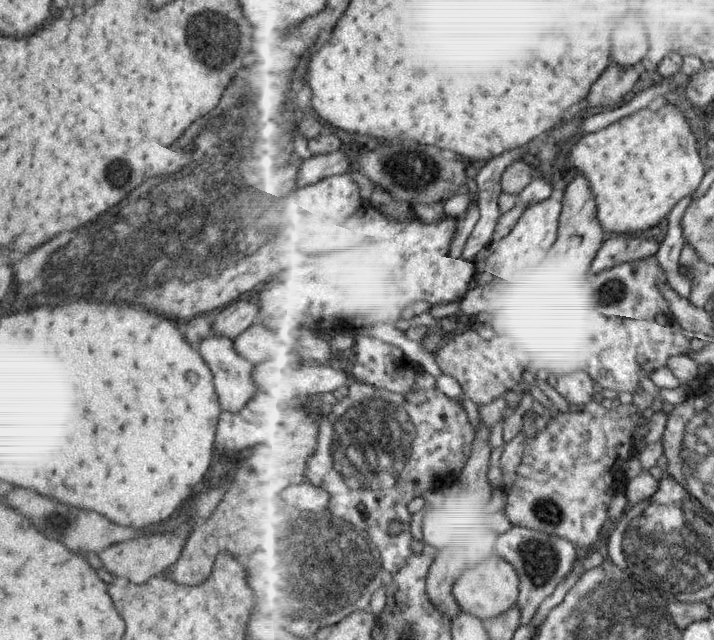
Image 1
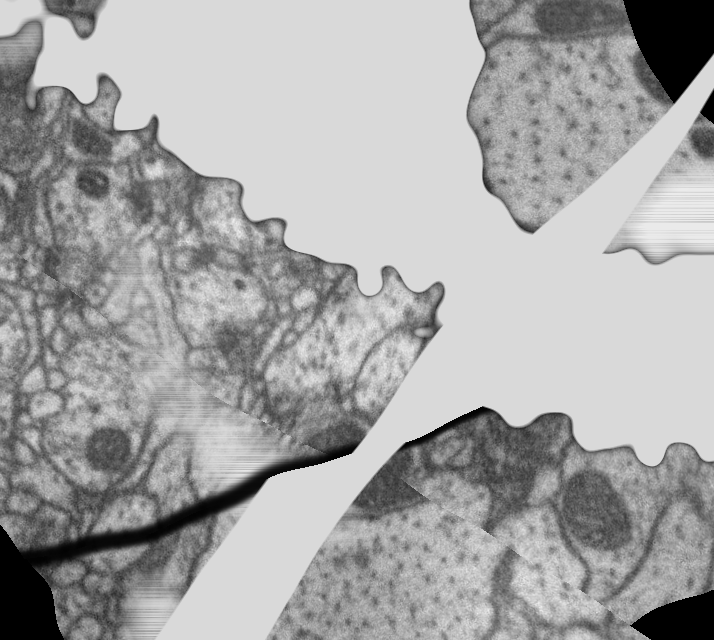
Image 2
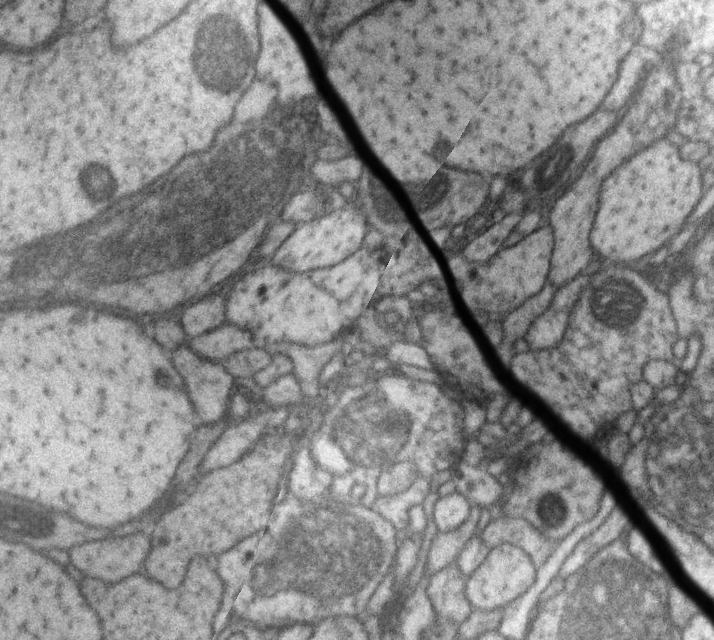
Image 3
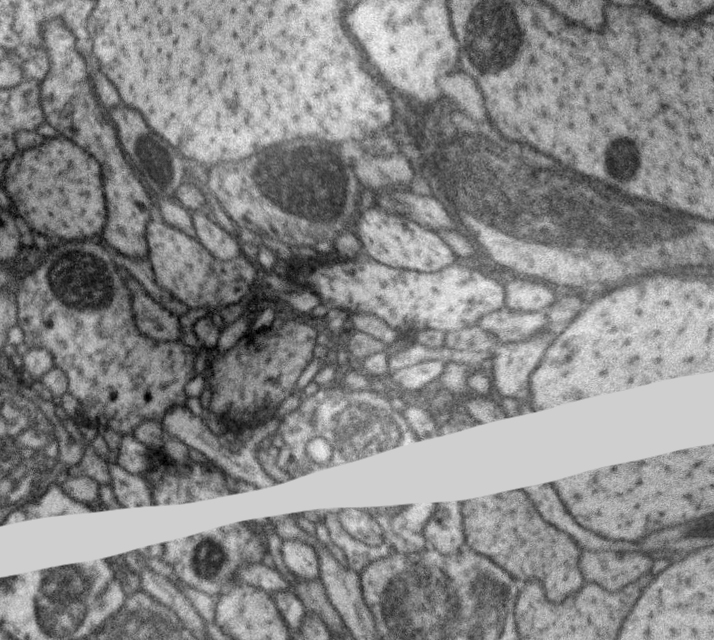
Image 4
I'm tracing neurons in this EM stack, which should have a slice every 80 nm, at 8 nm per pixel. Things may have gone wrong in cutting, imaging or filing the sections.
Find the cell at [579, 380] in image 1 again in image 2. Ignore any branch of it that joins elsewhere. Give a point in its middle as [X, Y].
[114, 310]

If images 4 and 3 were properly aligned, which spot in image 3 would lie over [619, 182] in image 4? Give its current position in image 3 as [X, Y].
[104, 211]

